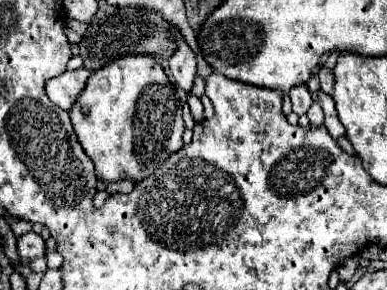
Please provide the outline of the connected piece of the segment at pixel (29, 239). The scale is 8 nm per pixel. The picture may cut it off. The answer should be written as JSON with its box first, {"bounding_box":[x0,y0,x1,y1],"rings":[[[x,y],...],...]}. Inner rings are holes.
{"bounding_box":[16,232,44,260],"rings":[[[26,232],[24,236],[18,238],[16,248],[24,260],[32,260],[44,254],[44,240],[36,232]]]}

